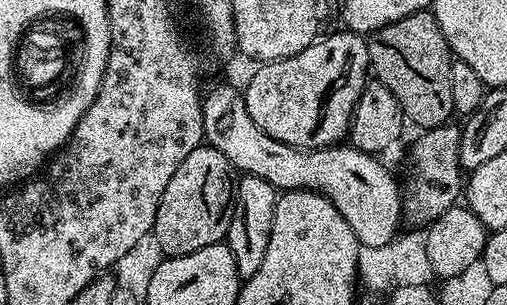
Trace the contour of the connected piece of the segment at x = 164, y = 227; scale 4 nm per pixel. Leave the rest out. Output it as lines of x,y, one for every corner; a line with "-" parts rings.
201,143
186,155
186,159
182,159
178,171
174,171
170,183
166,183
166,191
162,191
158,215
152,224
152,233
161,254
181,257
202,251
202,247
221,244
227,238
235,202
236,181
231,163
222,151

